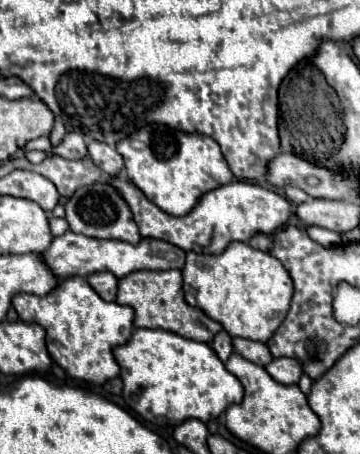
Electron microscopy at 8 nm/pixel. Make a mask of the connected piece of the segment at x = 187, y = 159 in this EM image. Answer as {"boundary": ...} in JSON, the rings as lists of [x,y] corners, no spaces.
{"boundary":[[[143,126],[117,142],[129,180],[163,212],[185,216],[209,190],[233,182],[233,174],[219,144],[203,134],[187,134],[169,126]]]}

